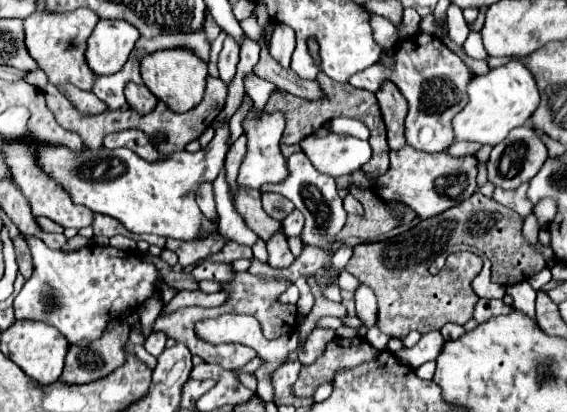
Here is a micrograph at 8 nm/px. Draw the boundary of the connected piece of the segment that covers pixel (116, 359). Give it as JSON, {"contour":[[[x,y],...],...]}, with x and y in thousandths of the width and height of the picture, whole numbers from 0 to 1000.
{"contour":[[[205,774],[194,784],[176,828],[123,837],[106,925],[120,934],[145,934],[190,915],[190,905],[222,876],[219,837],[226,828],[226,808],[229,789]]]}

